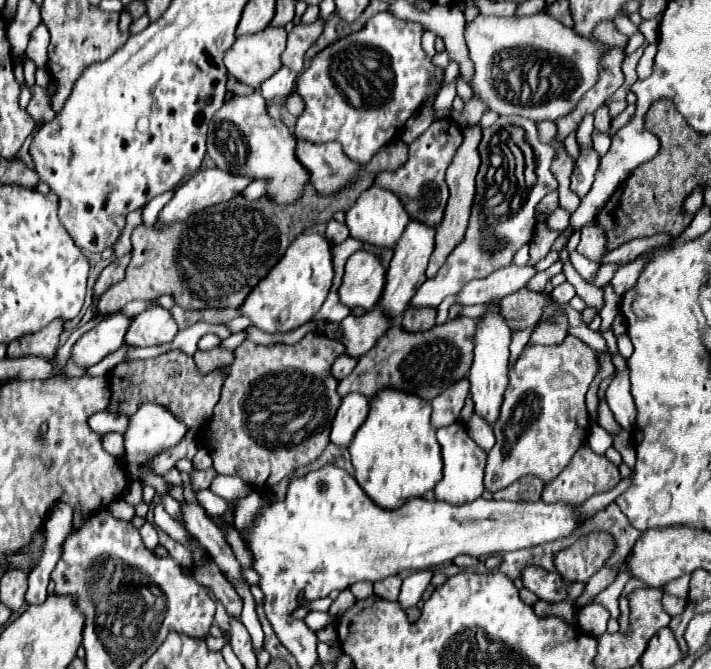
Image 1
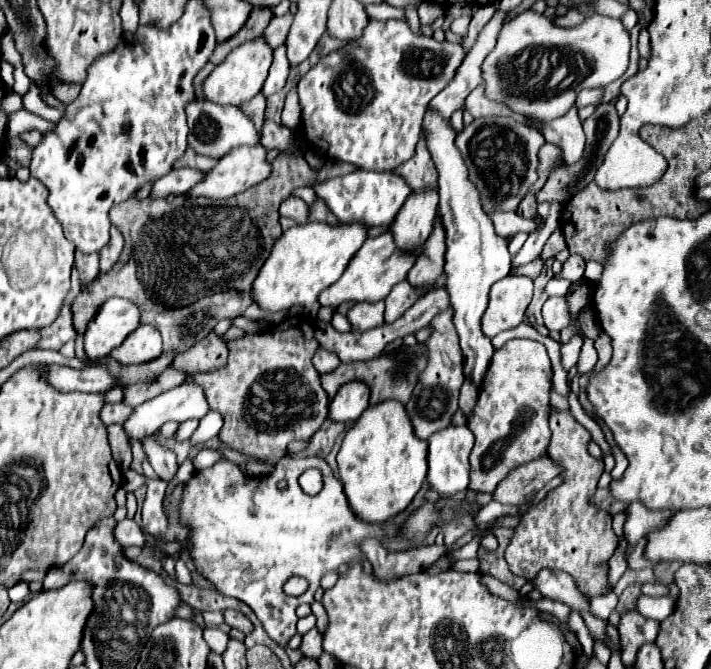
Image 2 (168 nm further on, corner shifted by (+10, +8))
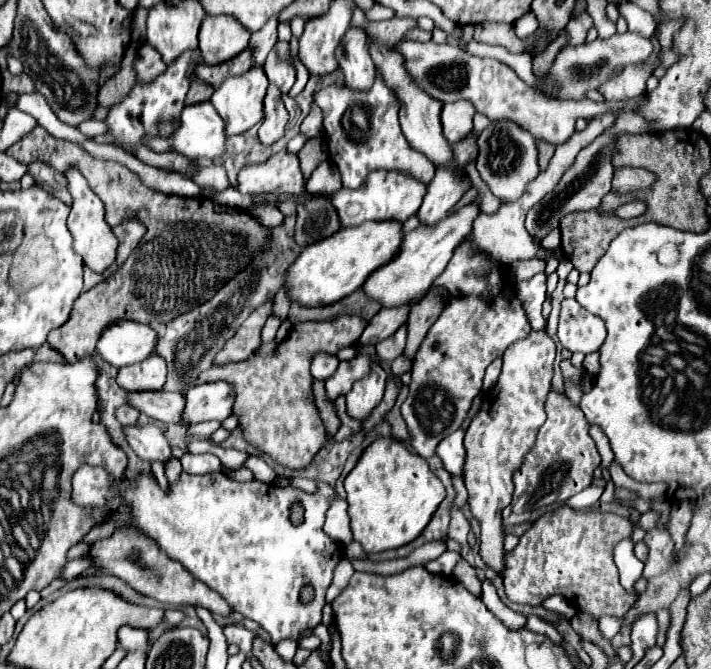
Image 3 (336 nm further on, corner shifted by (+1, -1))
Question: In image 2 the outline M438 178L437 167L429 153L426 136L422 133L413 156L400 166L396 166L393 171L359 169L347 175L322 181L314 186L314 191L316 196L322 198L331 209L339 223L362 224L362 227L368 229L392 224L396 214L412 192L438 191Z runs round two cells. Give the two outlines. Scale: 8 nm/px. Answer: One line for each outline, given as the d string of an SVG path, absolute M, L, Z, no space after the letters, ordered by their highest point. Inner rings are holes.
M424 133L420 134L413 156L392 172L405 180L412 192L438 191L437 167L429 153Z
M365 169L322 181L314 186L314 191L316 196L322 198L331 209L339 223L362 224L362 227L367 229L392 224L401 206L412 194L405 180L393 174L392 171L382 172Z

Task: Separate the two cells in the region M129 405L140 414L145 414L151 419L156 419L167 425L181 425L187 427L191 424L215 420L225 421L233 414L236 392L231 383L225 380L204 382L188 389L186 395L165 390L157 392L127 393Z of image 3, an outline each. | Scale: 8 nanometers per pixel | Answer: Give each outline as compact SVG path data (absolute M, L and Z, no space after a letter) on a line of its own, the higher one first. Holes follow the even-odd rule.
M225 380L204 382L188 389L184 418L189 424L225 421L233 414L236 392Z
M165 390L157 392L127 393L129 405L140 414L145 414L151 419L156 419L167 425L181 425L189 428L185 420L185 395Z

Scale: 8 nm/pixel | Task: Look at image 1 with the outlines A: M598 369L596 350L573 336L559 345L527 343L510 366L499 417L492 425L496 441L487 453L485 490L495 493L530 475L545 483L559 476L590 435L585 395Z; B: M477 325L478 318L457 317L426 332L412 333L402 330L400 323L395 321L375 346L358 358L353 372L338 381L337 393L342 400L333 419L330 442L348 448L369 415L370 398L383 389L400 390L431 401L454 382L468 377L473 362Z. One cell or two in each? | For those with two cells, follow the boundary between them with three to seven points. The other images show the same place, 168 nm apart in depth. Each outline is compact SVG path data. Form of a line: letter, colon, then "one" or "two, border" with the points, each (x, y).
A: one
B: two, border (342, 397), (349, 392), (359, 391), (369, 399)

